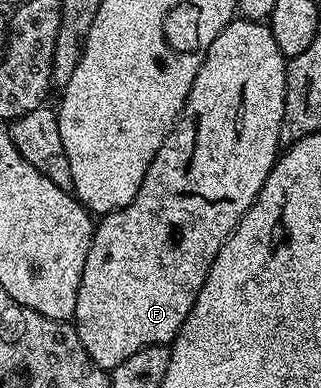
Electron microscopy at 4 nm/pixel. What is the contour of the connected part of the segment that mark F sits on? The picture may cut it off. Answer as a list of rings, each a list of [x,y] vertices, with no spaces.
[[[236,17],[227,23],[225,29],[221,29],[221,33],[217,33],[213,45],[209,45],[201,69],[189,89],[189,97],[169,133],[169,137],[165,137],[161,149],[157,149],[157,157],[153,157],[153,161],[145,173],[145,181],[141,181],[141,189],[137,189],[137,197],[133,197],[133,201],[129,201],[129,205],[102,216],[94,224],[89,253],[85,257],[85,269],[81,273],[81,285],[77,289],[77,305],[73,322],[77,337],[81,337],[81,345],[85,345],[85,353],[89,353],[89,357],[98,367],[110,369],[121,365],[121,361],[125,361],[125,357],[133,357],[133,353],[137,353],[137,349],[170,344],[179,334],[185,317],[191,315],[193,301],[197,297],[201,285],[205,285],[205,277],[209,277],[209,269],[213,265],[221,245],[225,245],[225,241],[231,236],[233,229],[249,209],[249,205],[255,203],[257,193],[261,193],[261,185],[265,185],[275,160],[280,154],[279,134],[285,109],[287,65],[288,60],[281,53],[281,49],[277,49],[277,41],[273,41],[273,33],[266,22]]]

